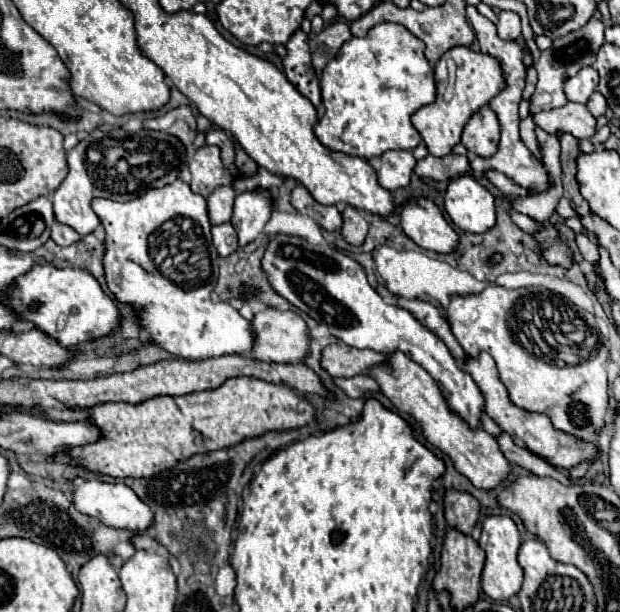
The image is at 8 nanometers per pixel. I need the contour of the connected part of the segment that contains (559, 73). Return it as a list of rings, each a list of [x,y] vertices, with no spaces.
[[[592,18],[586,26],[582,26],[580,30],[564,36],[564,38],[558,38],[552,42],[552,46],[548,50],[542,52],[540,60],[534,64],[536,72],[538,72],[538,84],[536,84],[536,90],[534,94],[550,94],[550,102],[548,104],[534,104],[532,106],[532,112],[540,112],[540,110],[550,110],[550,108],[556,108],[556,106],[564,106],[568,100],[562,92],[562,84],[566,78],[574,76],[580,68],[584,66],[590,66],[596,58],[596,52],[598,48],[604,44],[604,24],[596,18]]]

